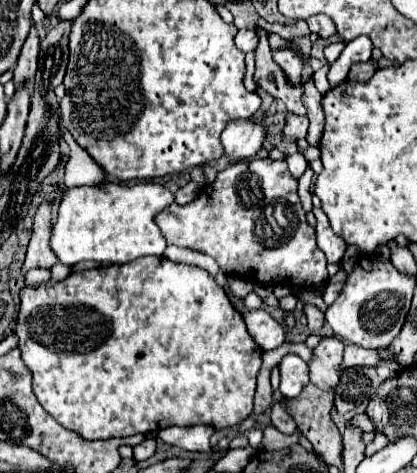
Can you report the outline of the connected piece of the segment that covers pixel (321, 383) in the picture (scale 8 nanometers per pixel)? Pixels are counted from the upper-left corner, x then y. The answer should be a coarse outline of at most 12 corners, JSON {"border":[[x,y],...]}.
{"border":[[324,337],[312,351],[310,381],[334,391],[344,343]]}

